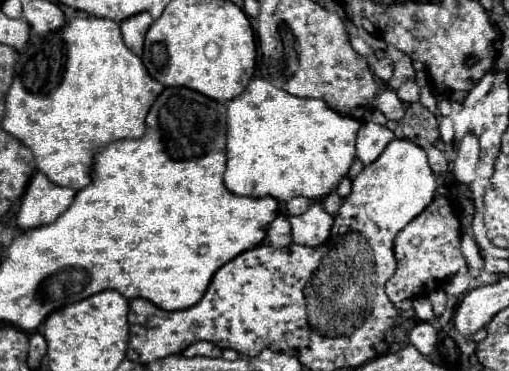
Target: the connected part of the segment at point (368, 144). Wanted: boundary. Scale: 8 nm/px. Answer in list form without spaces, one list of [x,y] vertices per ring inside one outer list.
[[[363,123],[357,131],[355,139],[355,153],[361,159],[363,165],[375,161],[379,153],[385,149],[385,145],[393,139],[393,133],[385,127],[379,127],[375,123]]]

